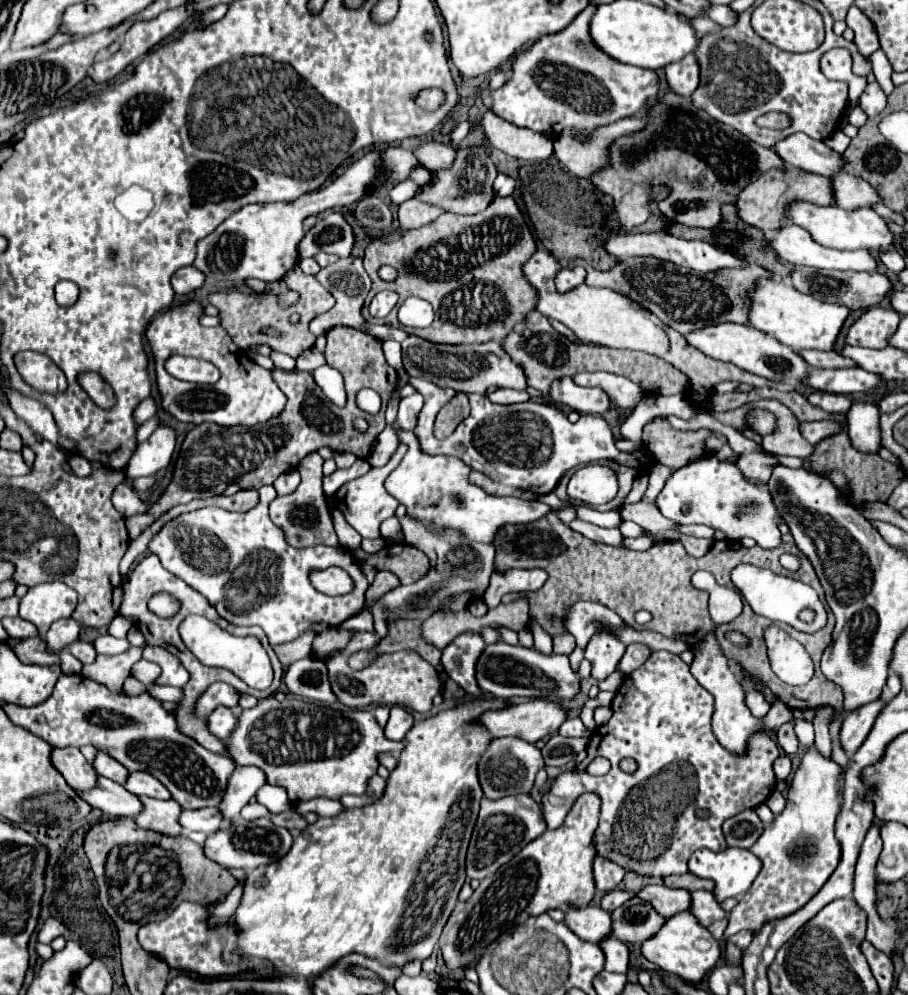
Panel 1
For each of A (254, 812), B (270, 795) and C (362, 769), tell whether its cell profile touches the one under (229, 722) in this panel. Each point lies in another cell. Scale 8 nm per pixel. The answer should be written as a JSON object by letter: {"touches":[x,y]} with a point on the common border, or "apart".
{"A":"apart","B":"apart","C":{"touches":[235,727]}}

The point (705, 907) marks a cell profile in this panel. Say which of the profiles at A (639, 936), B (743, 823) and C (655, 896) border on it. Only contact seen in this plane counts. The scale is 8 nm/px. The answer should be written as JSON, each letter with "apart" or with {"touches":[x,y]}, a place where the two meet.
{"A":"apart","B":"apart","C":{"touches":[691,900]}}

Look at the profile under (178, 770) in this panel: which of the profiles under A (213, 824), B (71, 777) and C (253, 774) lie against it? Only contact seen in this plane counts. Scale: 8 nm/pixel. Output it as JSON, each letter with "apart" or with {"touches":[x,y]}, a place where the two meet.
{"A":{"touches":[200,808]},"B":{"touches":[65,747]},"C":{"touches":[227,785]}}

